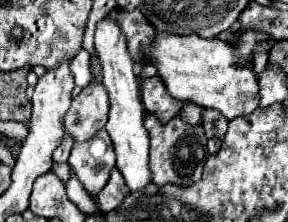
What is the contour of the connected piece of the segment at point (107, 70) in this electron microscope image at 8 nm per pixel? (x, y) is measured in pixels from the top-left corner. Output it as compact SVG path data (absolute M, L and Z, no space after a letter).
M103 18L97 24L95 30L95 48L101 60L103 68L103 86L109 92L109 102L111 102L111 112L107 120L107 132L111 136L111 142L115 146L115 156L117 156L117 170L123 174L125 184L129 186L131 192L137 192L145 188L151 182L151 168L149 168L149 132L143 126L143 116L145 108L141 104L139 96L139 82L133 72L133 60L127 56L127 46L125 38L115 24L113 18Z

